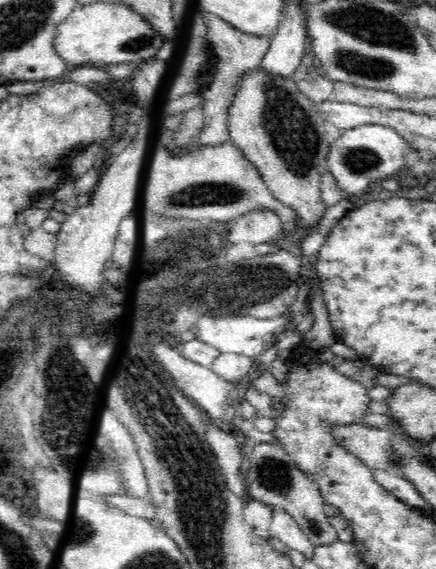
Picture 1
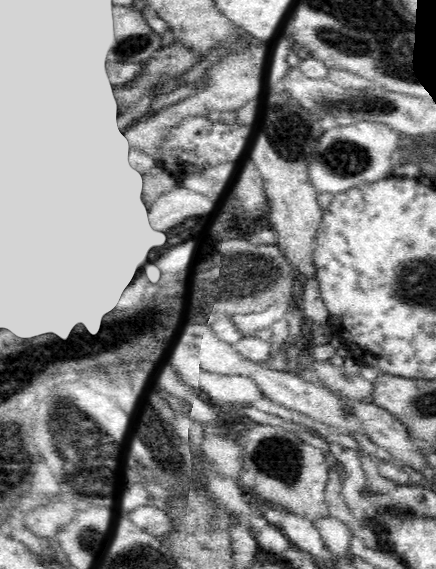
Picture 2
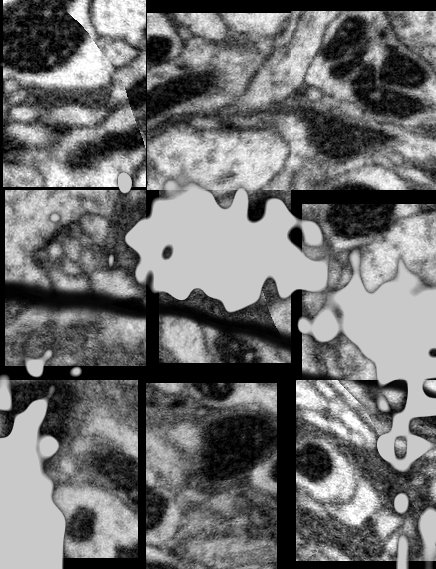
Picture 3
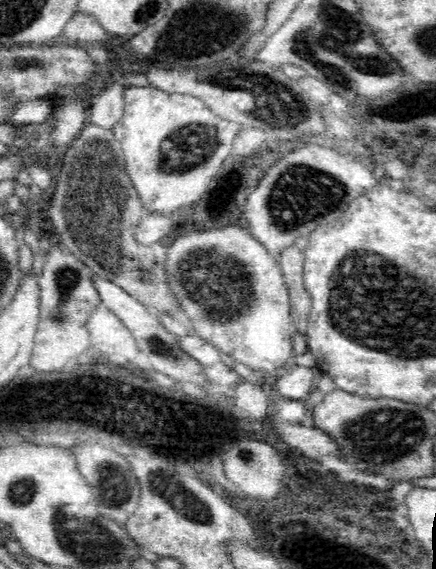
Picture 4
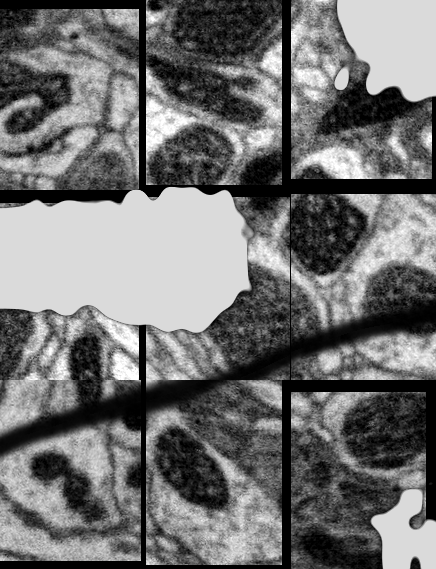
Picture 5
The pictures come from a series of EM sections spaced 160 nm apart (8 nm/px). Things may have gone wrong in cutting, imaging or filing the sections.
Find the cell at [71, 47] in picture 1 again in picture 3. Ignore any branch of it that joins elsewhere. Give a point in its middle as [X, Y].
[139, 15]

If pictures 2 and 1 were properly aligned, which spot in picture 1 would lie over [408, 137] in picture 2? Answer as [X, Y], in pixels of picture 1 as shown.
[403, 149]

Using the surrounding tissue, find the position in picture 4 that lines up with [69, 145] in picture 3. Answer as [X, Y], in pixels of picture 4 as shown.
[25, 108]

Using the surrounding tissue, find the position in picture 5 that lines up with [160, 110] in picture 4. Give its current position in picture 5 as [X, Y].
[169, 111]

